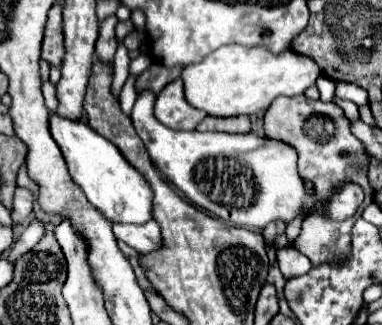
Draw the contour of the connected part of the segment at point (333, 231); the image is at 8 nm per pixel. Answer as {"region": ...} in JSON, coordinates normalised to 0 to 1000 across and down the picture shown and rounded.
{"region":[[[948,640],[916,677],[864,677],[848,658],[812,658],[791,683],[791,714],[770,757],[801,782],[817,818],[848,806],[895,806],[911,788],[911,738],[927,683],[948,665]]]}

